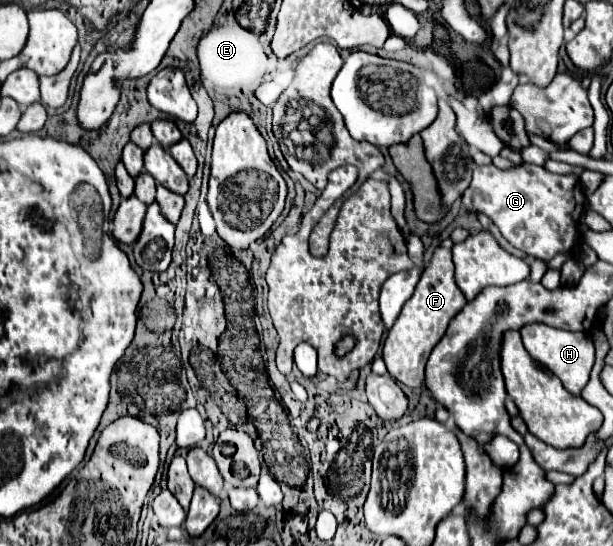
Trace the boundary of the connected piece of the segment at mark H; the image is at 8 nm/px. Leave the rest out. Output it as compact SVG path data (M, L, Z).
M533 323L533 325L525 325L521 329L521 339L523 339L523 347L527 349L527 353L545 369L549 369L551 373L555 373L555 377L561 379L563 387L567 391L571 389L583 389L589 381L591 369L593 369L593 339L591 335L585 333L571 333L571 331L563 331L563 329L555 329L543 323Z

